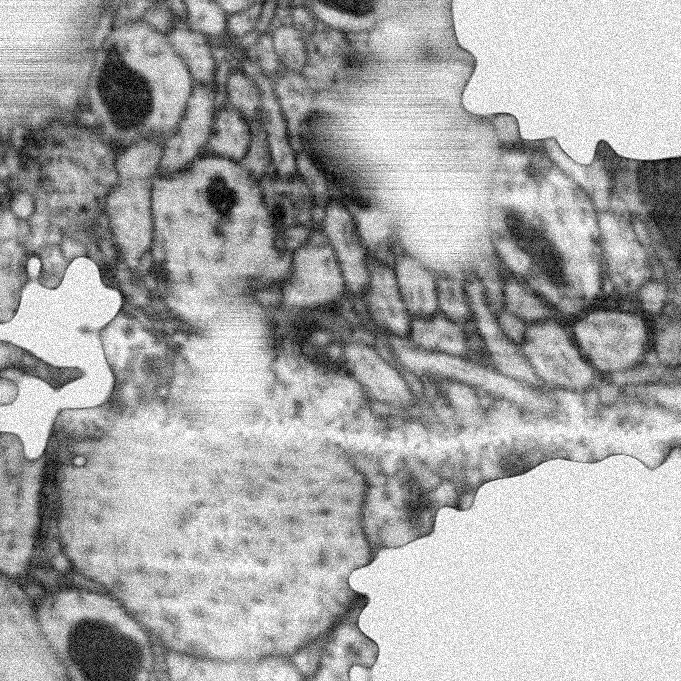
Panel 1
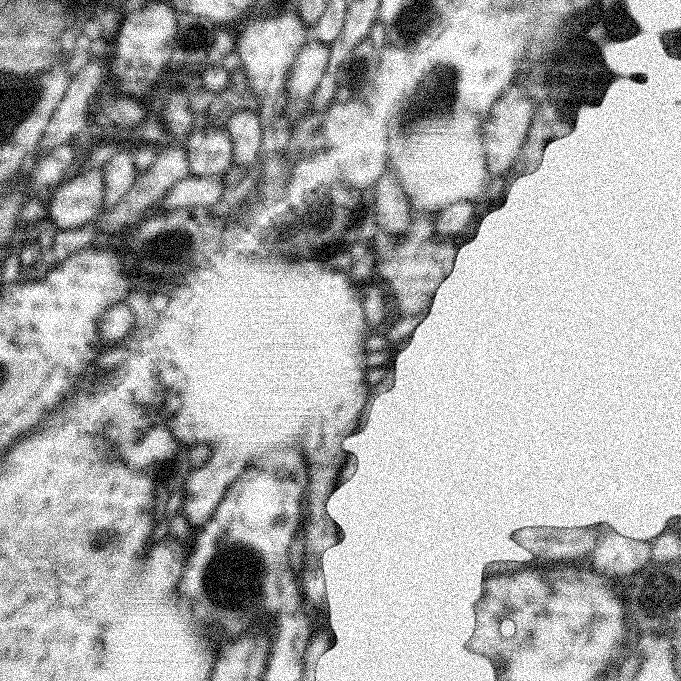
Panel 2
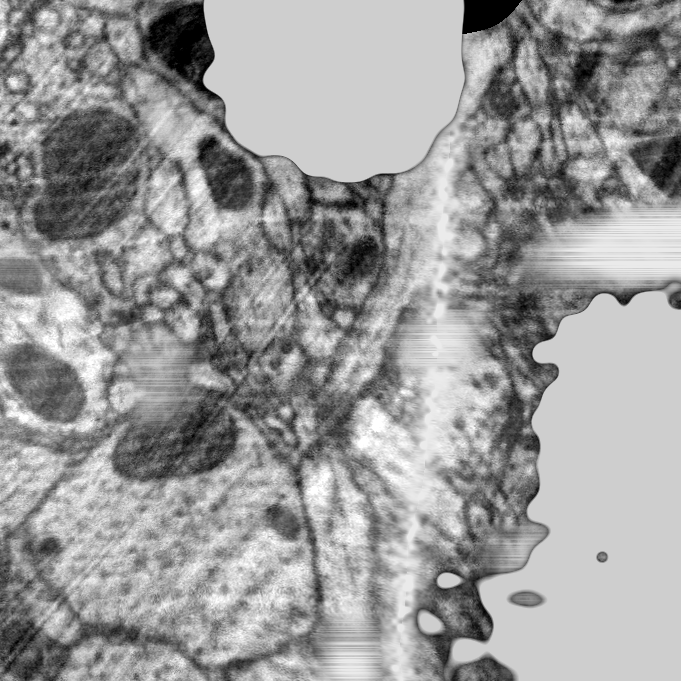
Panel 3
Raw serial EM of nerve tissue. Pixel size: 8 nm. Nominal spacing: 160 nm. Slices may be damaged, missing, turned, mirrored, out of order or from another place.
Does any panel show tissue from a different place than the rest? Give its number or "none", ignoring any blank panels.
none

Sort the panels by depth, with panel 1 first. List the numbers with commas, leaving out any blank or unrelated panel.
1, 2, 3

